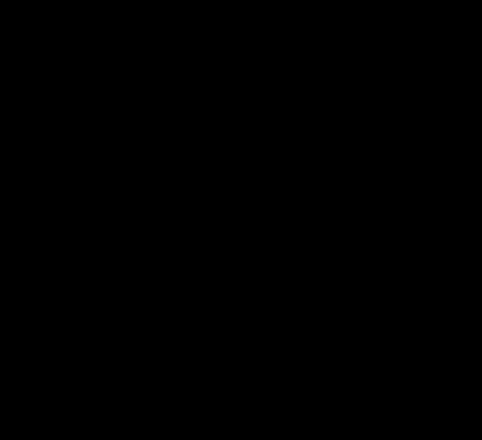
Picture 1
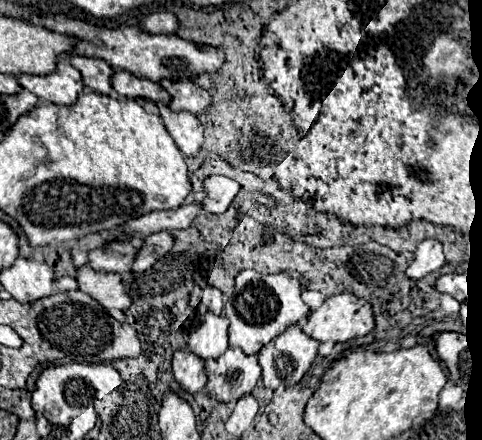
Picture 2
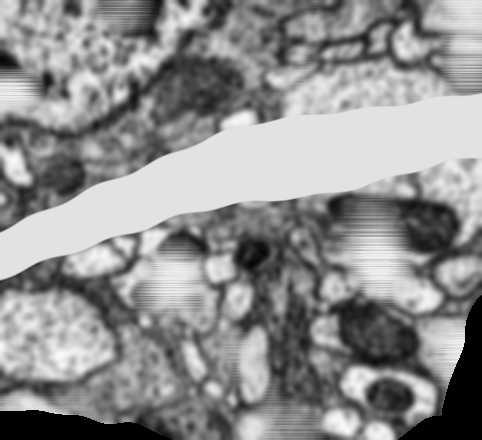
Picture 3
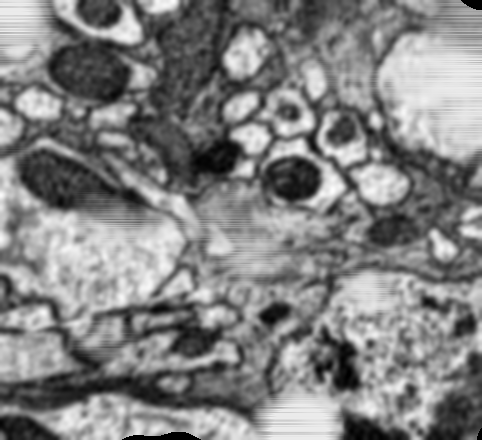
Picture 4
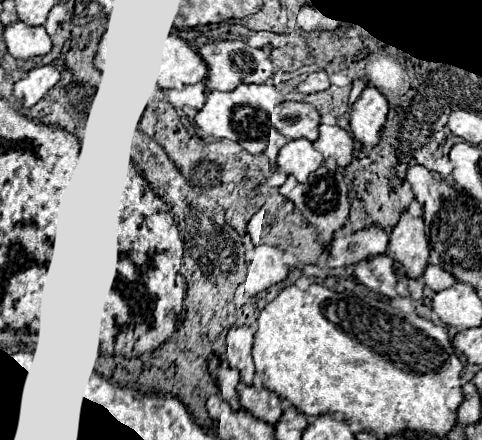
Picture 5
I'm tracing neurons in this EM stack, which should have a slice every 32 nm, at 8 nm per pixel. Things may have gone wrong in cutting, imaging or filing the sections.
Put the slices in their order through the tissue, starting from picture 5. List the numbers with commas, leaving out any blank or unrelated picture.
5, 3, 2, 4

